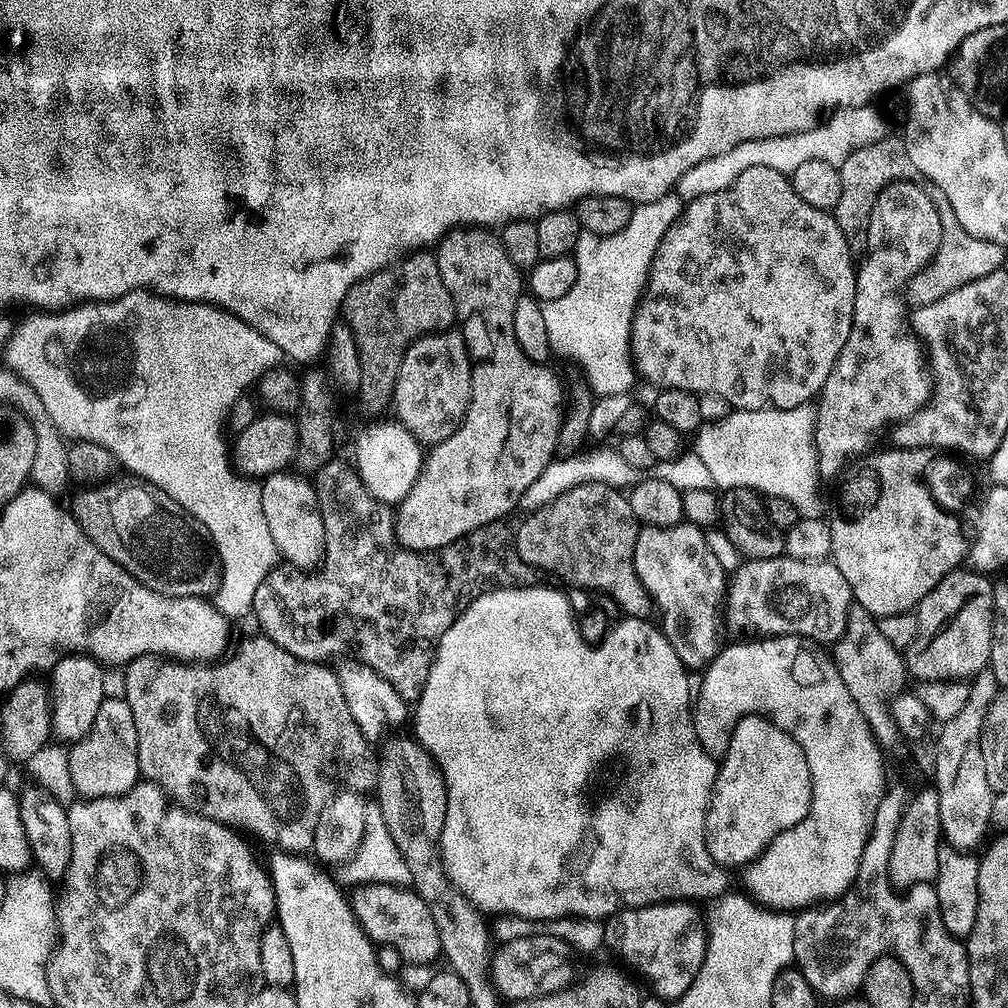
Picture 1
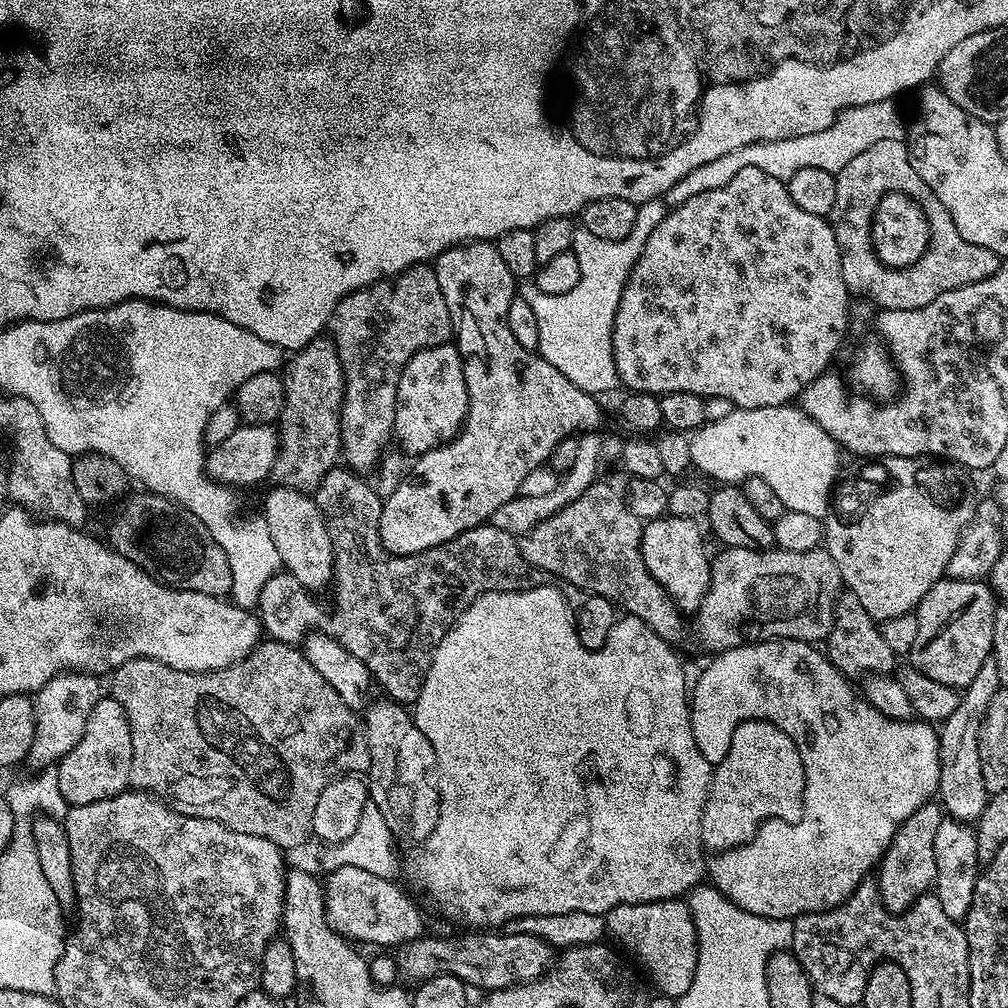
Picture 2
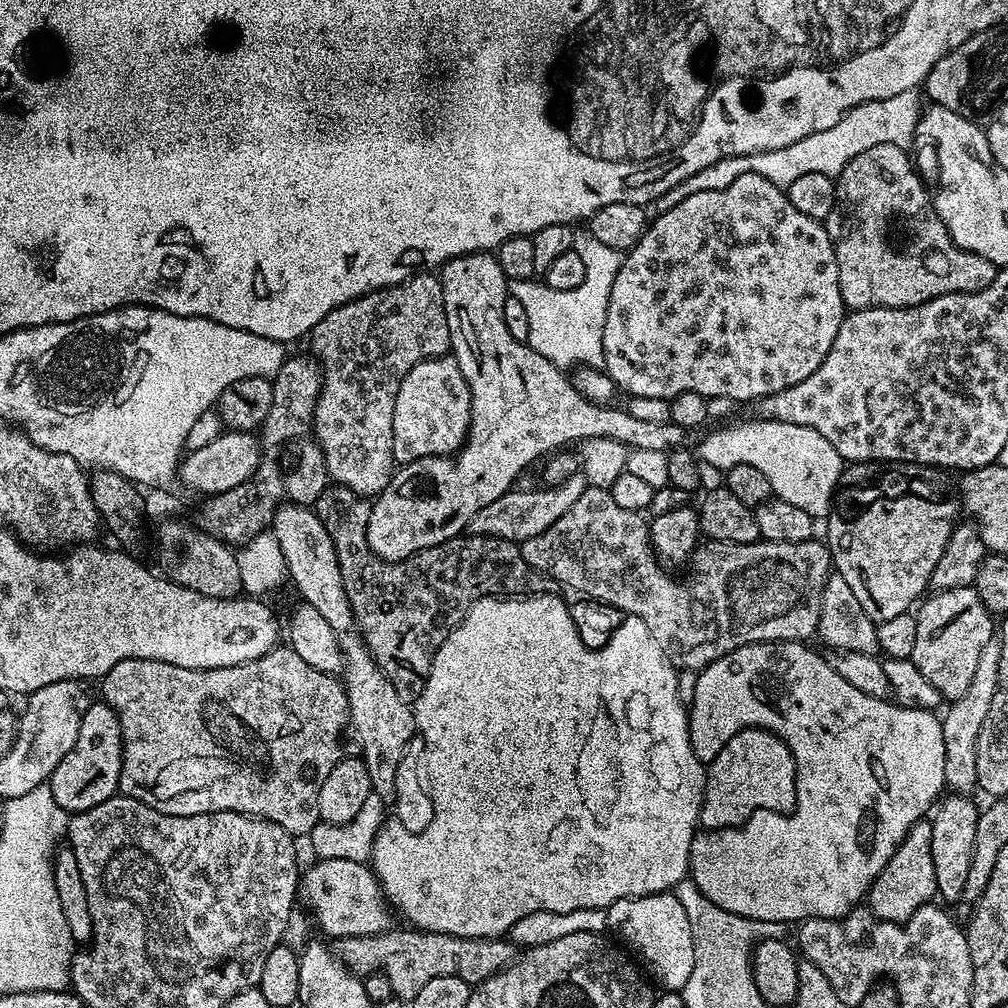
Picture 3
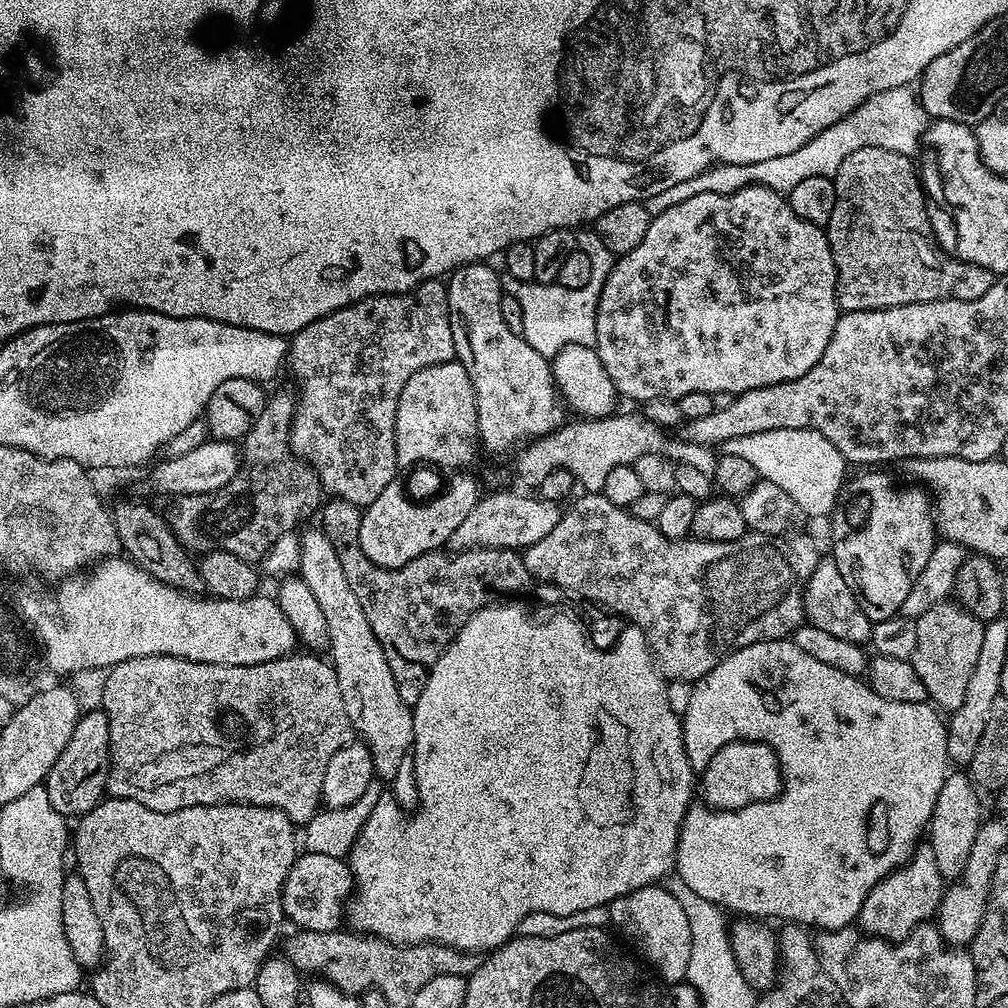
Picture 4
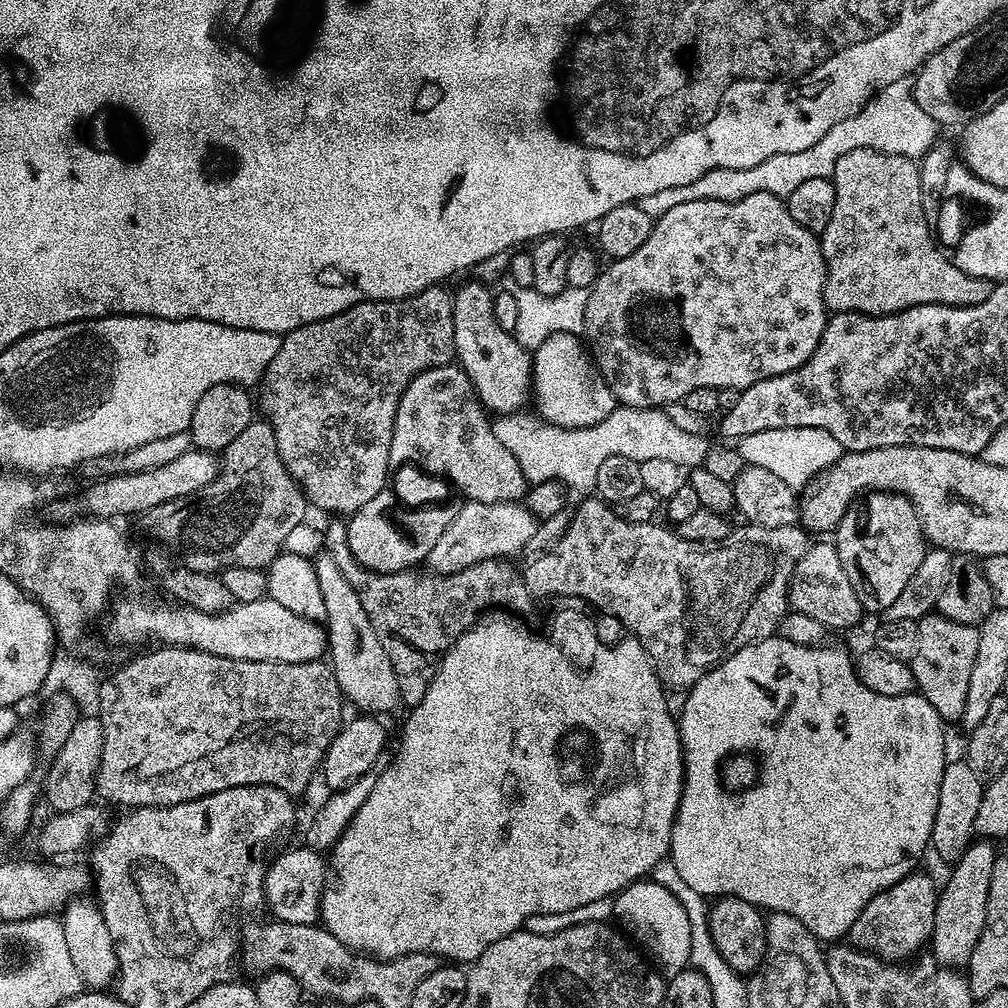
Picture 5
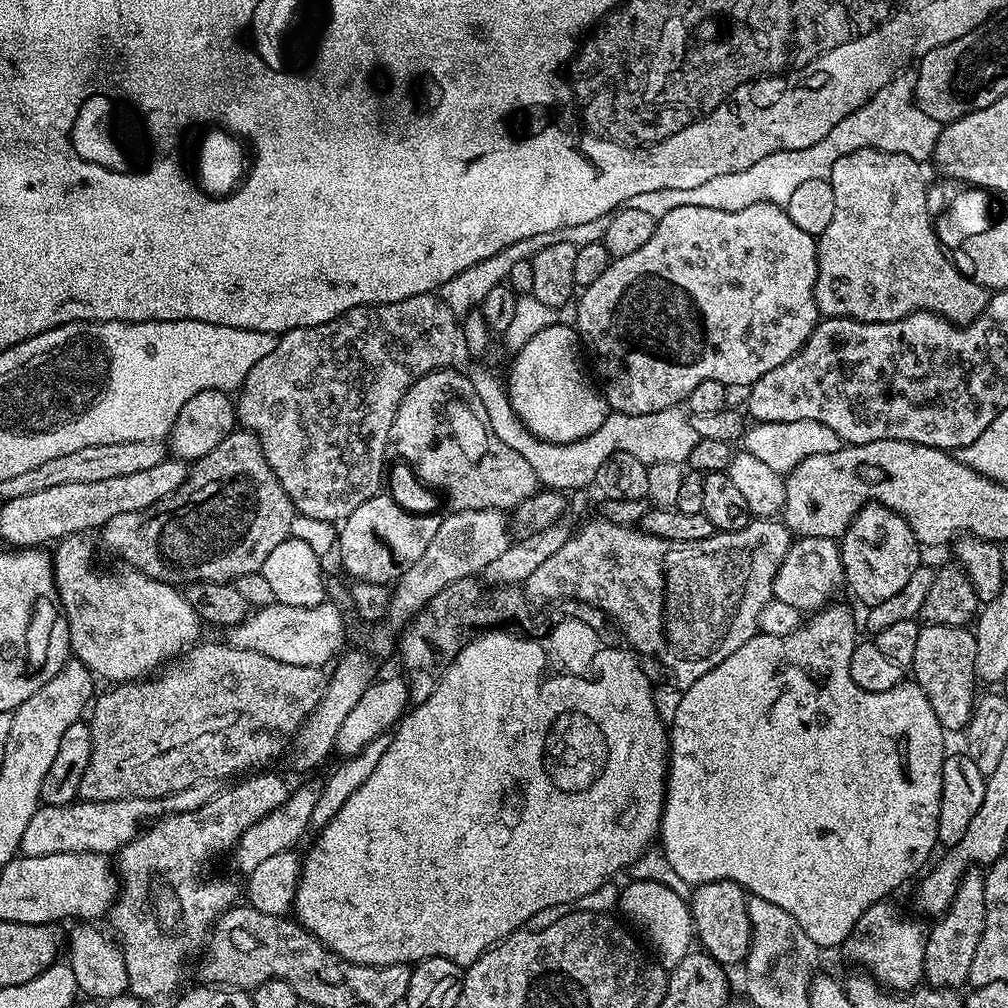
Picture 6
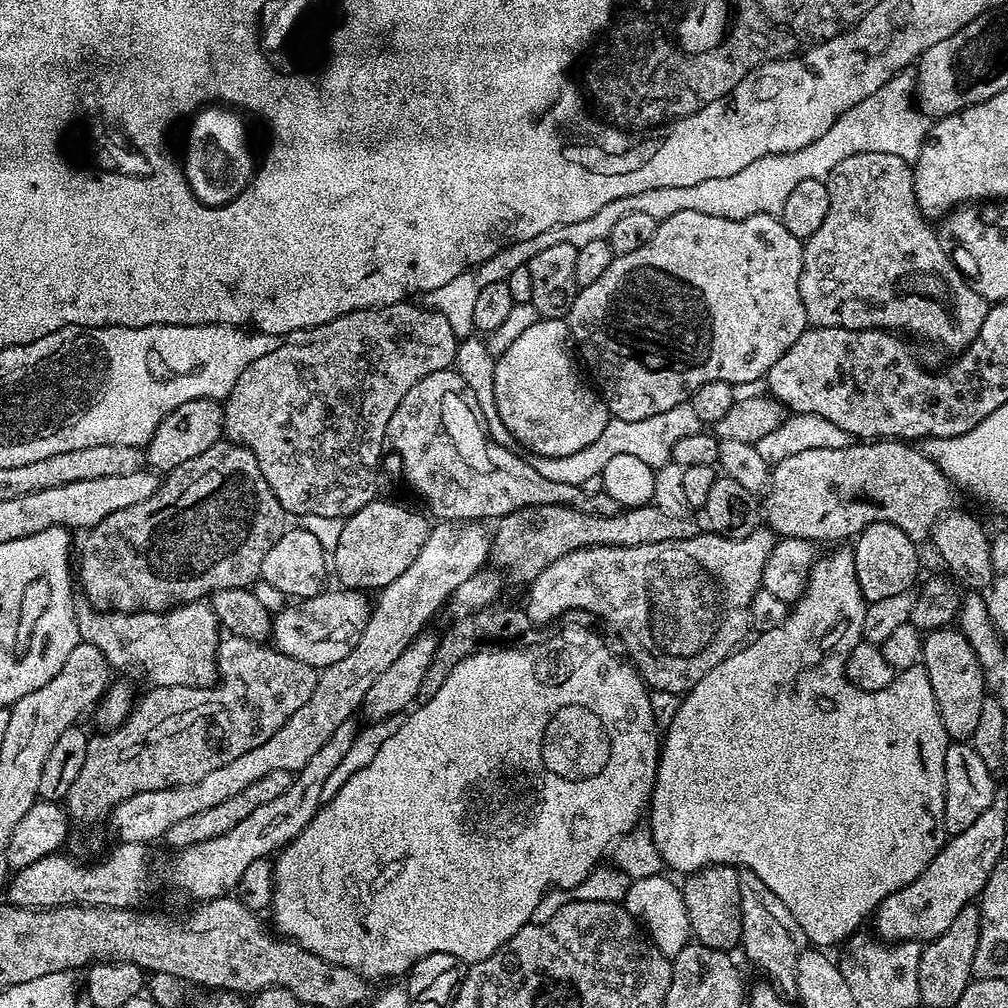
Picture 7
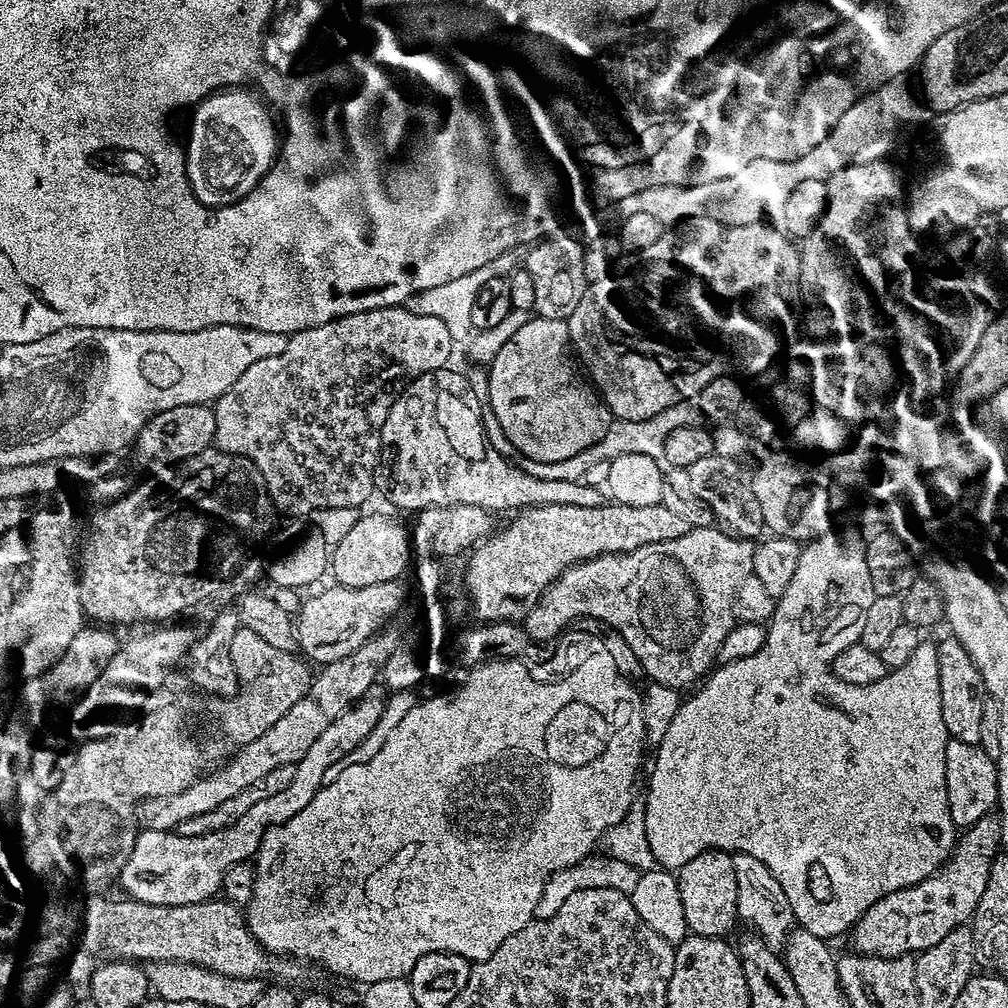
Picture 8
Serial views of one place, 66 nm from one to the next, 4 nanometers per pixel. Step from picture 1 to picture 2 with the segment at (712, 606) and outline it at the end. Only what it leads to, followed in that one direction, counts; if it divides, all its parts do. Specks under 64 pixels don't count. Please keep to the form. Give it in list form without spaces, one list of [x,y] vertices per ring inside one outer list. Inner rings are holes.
[[[659,516],[657,520],[650,520],[644,524],[642,534],[642,562],[646,562],[646,570],[650,570],[653,578],[659,582],[671,596],[681,613],[692,614],[700,607],[708,589],[712,587],[712,566],[710,563],[710,552],[704,549],[704,536],[700,533],[701,525],[695,520],[685,516]]]

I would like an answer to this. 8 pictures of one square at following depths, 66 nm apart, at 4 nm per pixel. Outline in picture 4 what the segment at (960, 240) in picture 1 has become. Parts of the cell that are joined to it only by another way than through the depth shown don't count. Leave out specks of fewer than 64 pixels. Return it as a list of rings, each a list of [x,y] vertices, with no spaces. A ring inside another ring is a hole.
[[[866,146],[866,150],[854,150],[850,158],[841,162],[834,179],[836,205],[826,231],[836,267],[836,303],[840,305],[841,313],[931,300],[973,300],[982,298],[982,294],[994,286],[997,273],[974,266],[955,254],[947,256],[931,240],[932,220],[924,201],[926,189],[913,157],[894,150],[882,150],[878,146]]]

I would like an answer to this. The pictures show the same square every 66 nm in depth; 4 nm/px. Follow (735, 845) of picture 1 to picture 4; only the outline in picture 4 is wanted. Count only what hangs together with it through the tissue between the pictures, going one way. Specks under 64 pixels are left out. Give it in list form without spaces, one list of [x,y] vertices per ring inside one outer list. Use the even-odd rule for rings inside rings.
[[[735,740],[728,743],[714,754],[714,758],[704,768],[700,786],[701,789],[704,788],[705,803],[711,808],[724,811],[736,811],[775,799],[783,787],[776,752],[756,740]]]

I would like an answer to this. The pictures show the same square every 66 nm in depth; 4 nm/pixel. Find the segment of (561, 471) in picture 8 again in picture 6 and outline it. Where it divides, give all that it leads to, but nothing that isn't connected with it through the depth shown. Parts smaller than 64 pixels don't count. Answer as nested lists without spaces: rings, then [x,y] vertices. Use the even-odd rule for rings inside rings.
[[[678,406],[642,415],[609,413],[606,421],[596,430],[596,436],[589,436],[592,437],[592,468],[597,470],[615,453],[612,448],[617,452],[628,448],[628,454],[634,455],[634,458],[647,465],[654,462],[674,462],[681,465],[688,460],[690,451],[694,450],[694,446],[701,439],[689,415]]]

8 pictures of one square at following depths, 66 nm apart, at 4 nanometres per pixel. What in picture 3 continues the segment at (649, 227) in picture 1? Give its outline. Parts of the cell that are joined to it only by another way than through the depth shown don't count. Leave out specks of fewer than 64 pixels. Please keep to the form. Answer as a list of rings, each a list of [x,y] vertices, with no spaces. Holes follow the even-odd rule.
[[[588,236],[586,242],[588,265],[586,282],[582,282],[582,286],[574,290],[554,290],[540,278],[508,282],[510,295],[518,298],[528,316],[530,334],[526,343],[561,370],[572,370],[577,366],[600,370],[604,366],[602,326],[606,326],[606,306],[610,302],[614,278],[618,278],[622,254],[610,250],[610,246],[598,242],[593,236]]]

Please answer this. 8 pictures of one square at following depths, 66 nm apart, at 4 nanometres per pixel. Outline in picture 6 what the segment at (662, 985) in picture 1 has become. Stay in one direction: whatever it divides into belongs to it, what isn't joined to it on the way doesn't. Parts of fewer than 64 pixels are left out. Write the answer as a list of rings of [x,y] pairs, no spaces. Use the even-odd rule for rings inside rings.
[[[632,880],[620,888],[618,908],[619,911],[624,911],[623,919],[643,937],[646,944],[648,939],[647,947],[651,955],[666,970],[676,968],[678,962],[682,962],[682,958],[686,958],[693,951],[694,931],[689,901],[674,894],[670,886],[662,886],[662,882],[657,880]]]

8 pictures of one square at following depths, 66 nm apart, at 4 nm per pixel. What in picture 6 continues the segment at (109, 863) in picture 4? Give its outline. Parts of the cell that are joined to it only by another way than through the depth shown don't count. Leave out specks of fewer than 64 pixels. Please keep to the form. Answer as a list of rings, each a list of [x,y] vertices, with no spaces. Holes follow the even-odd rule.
[[[260,770],[237,779],[233,788],[228,788],[225,792],[224,789],[217,791],[212,800],[196,810],[161,817],[148,824],[119,851],[118,876],[122,887],[116,903],[112,905],[110,921],[112,920],[113,930],[120,935],[119,943],[123,945],[128,992],[137,1000],[151,1002],[155,996],[164,996],[167,992],[174,991],[184,976],[184,963],[187,962],[188,955],[207,941],[221,912],[237,907],[239,900],[236,899],[239,896],[241,899],[242,896],[241,885],[239,888],[232,880],[200,880],[200,875],[204,872],[203,864],[207,860],[214,859],[219,852],[227,853],[235,848],[242,834],[250,830],[250,826],[288,801],[290,785],[282,777],[268,771],[272,770]]]

